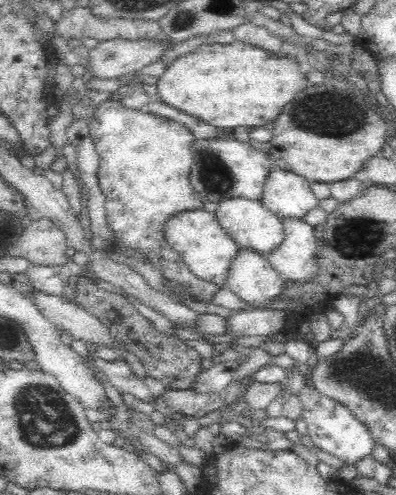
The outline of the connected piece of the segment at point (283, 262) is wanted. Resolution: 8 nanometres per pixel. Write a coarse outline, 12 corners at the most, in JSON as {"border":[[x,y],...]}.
{"border":[[283,219],[284,244],[267,257],[282,279],[319,274],[315,227]]}

